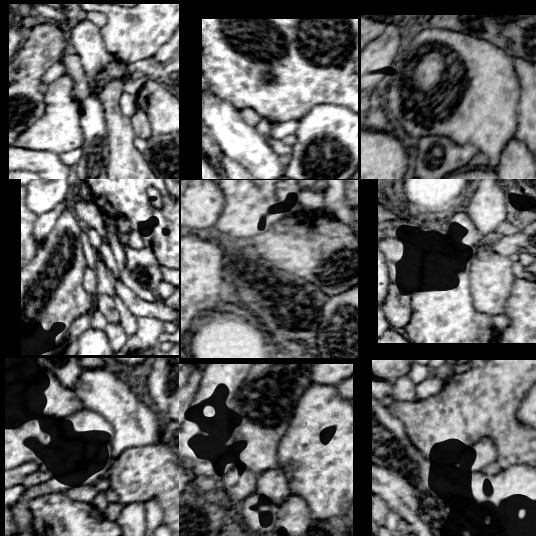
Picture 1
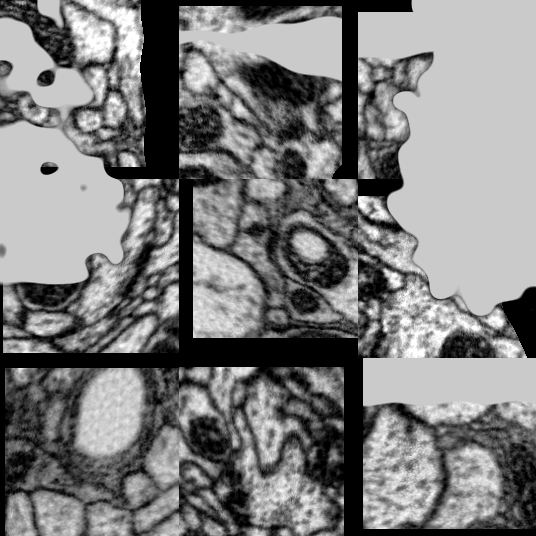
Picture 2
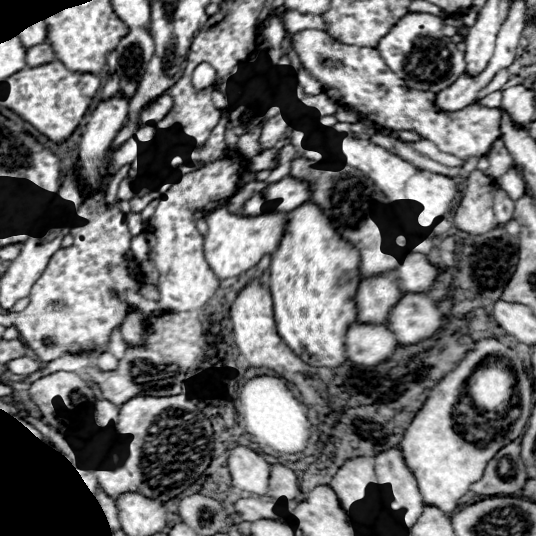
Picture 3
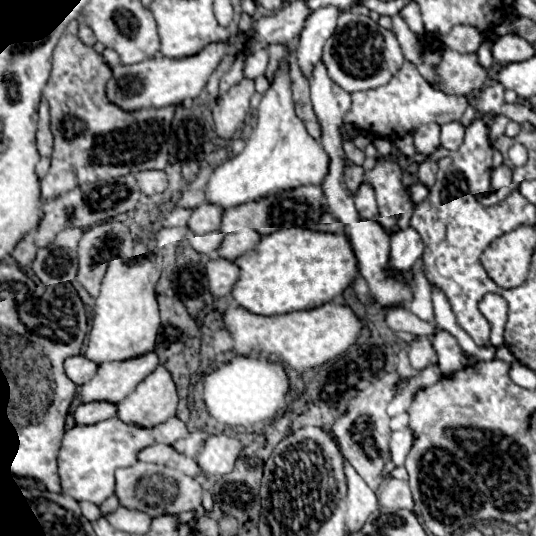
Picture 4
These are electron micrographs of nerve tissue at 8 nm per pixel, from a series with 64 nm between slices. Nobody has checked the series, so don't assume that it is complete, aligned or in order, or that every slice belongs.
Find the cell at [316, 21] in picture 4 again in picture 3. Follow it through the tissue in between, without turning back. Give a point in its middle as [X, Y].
[479, 44]

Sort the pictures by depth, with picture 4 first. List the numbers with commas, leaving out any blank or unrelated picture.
4, 2, 3, 1

